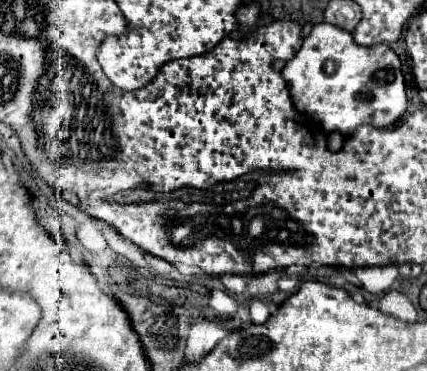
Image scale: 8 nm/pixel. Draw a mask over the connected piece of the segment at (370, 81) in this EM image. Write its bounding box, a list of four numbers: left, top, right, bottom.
[282,23,406,135]

